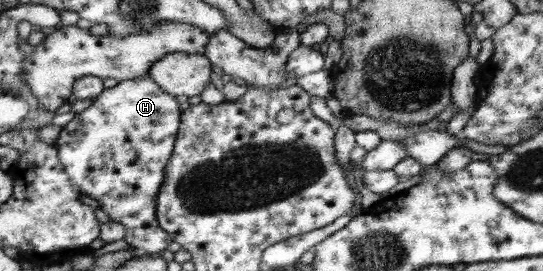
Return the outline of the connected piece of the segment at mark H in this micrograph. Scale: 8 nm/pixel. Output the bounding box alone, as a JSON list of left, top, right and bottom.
[55,73,180,255]

